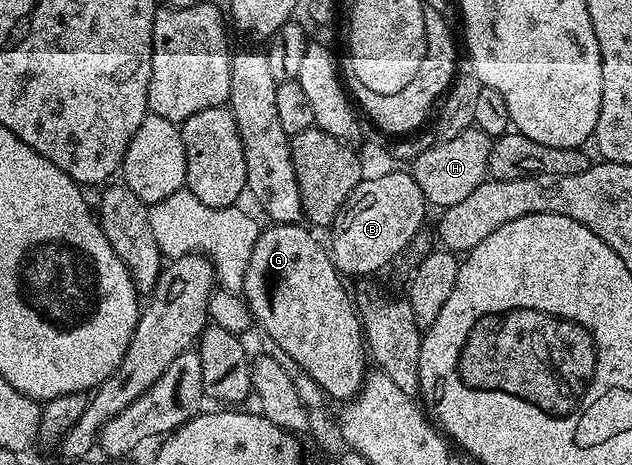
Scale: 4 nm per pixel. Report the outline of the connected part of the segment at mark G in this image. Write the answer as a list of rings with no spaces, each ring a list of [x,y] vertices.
[[[300,223],[269,224],[254,245],[253,255],[246,267],[242,296],[255,322],[268,332],[269,339],[285,353],[283,356],[297,370],[303,371],[314,383],[320,385],[331,400],[333,397],[339,403],[347,403],[359,392],[366,376],[364,331],[350,289],[348,293],[347,287],[340,282],[343,281],[342,275],[332,261],[331,252],[325,246],[323,249],[307,231]]]

